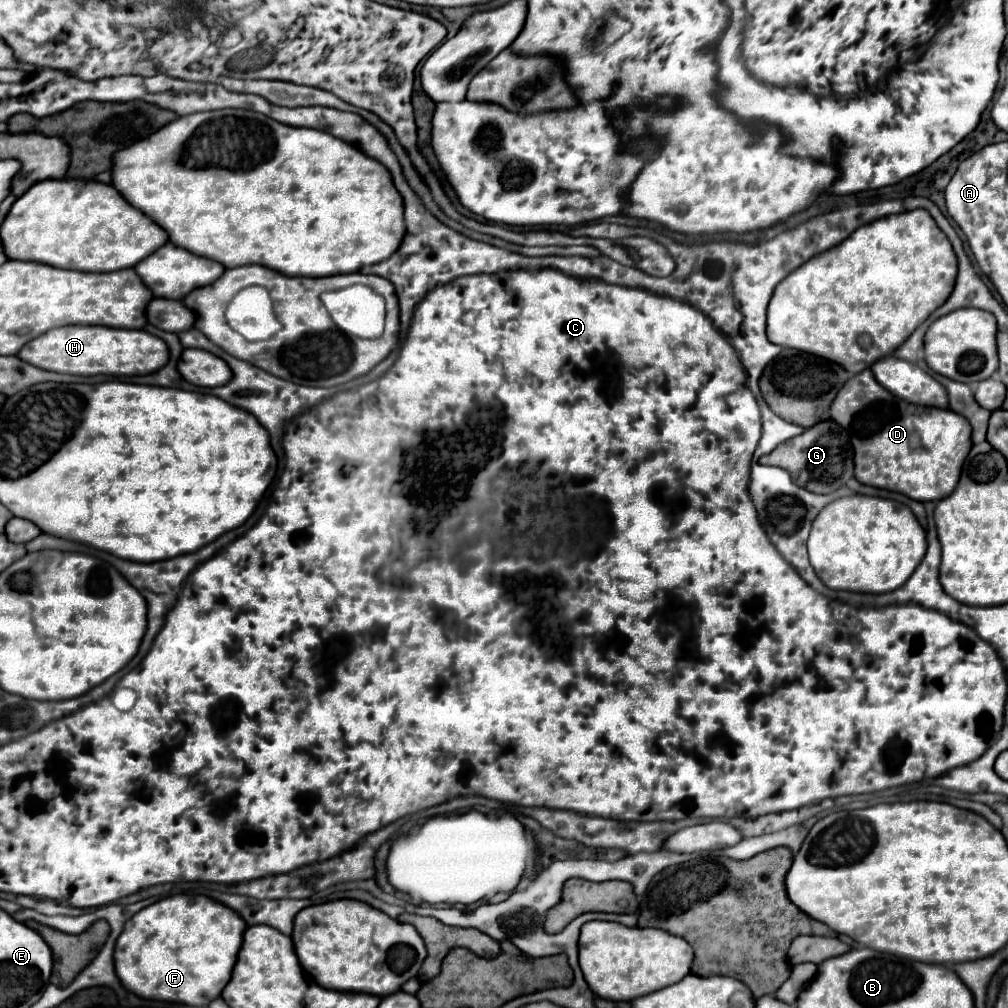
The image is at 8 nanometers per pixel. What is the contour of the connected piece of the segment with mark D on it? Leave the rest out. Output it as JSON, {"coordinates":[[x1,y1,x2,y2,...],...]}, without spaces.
{"coordinates":[[867,368,845,382,829,406,829,420,851,432,855,450,855,478,861,484,905,494,919,502,949,496,971,448,969,422,949,410,909,404,885,390]]}

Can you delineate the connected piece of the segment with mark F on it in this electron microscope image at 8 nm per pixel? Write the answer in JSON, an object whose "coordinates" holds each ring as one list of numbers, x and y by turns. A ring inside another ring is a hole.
{"coordinates":[[169,896,143,908,131,920,127,920,113,952,115,974,127,992,133,992,141,998,207,1006,211,1000,221,996,225,984,229,982,243,932,245,922,241,916,207,896]]}

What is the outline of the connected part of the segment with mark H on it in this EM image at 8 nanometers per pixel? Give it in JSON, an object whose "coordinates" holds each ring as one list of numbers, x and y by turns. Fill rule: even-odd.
{"coordinates":[[63,326,53,328,39,338,31,340,19,352,21,360,27,360,33,366,41,366,51,372,75,374,75,376,137,376,151,374,163,368,169,360,167,344,143,330,123,330,109,326]]}

